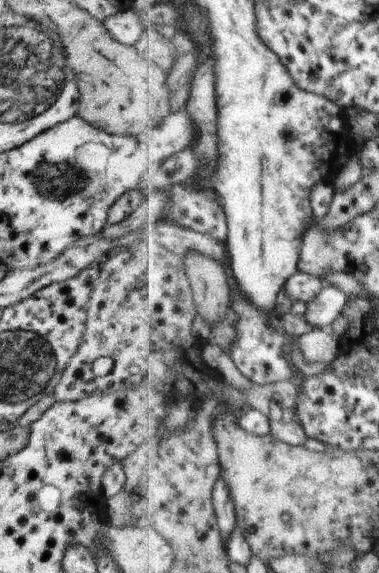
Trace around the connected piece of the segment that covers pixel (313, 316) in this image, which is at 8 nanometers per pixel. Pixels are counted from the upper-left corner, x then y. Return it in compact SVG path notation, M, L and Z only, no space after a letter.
M326 284L321 294L307 303L308 312L305 315L305 320L313 326L314 330L329 330L332 322L335 322L336 318L343 314L345 307L352 299L352 296L348 296L342 290L338 290L331 284Z

